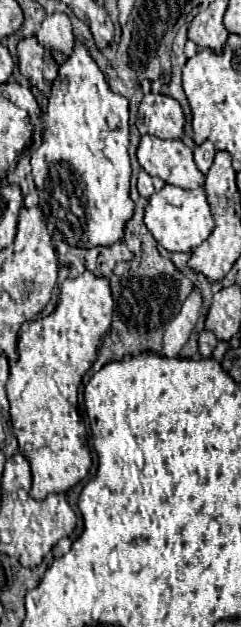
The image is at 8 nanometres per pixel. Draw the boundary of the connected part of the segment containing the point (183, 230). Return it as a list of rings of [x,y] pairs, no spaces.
[[[164,185],[164,189],[160,189],[158,193],[154,193],[148,199],[144,223],[150,229],[150,233],[154,235],[154,239],[170,253],[194,251],[202,241],[208,239],[208,235],[214,229],[214,219],[208,209],[206,193],[202,187],[186,191],[174,185]]]

